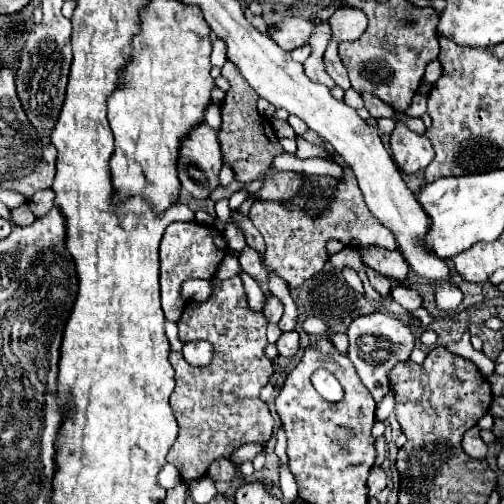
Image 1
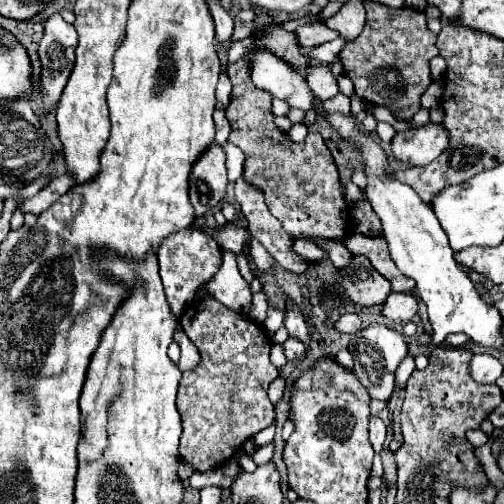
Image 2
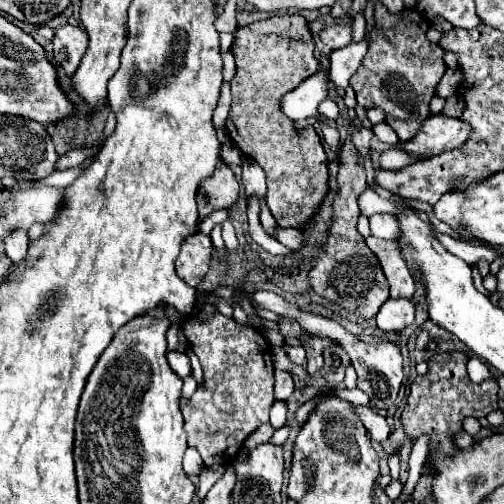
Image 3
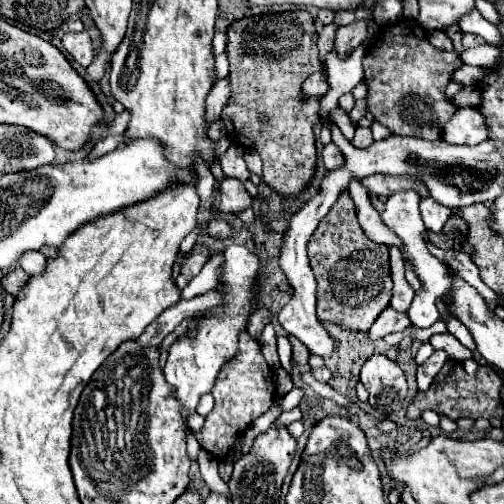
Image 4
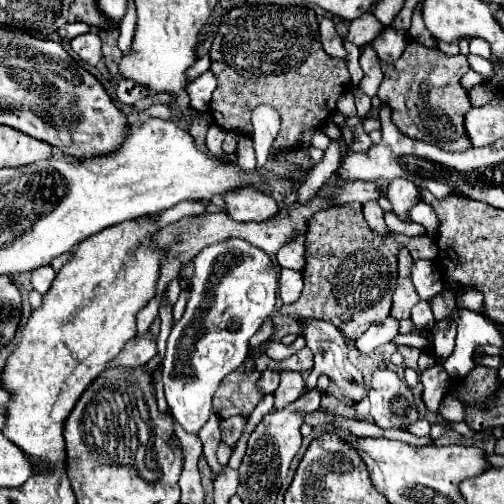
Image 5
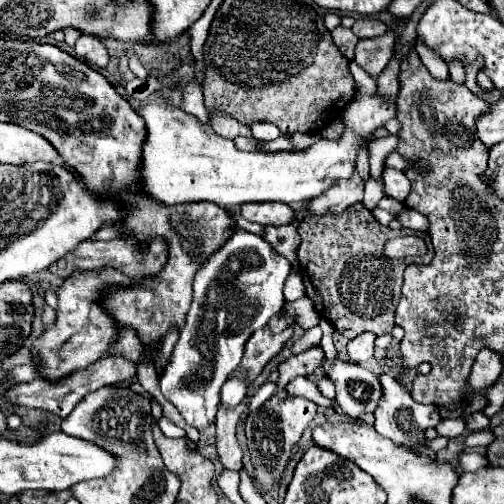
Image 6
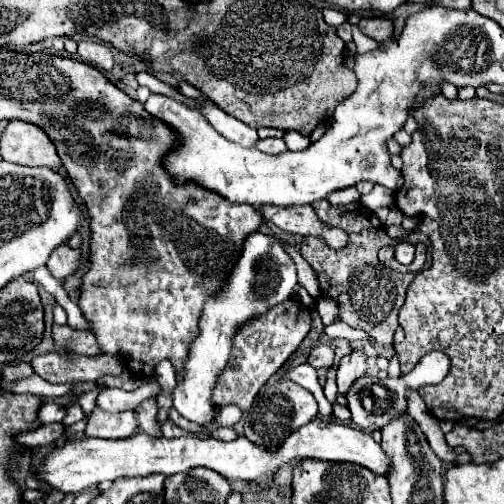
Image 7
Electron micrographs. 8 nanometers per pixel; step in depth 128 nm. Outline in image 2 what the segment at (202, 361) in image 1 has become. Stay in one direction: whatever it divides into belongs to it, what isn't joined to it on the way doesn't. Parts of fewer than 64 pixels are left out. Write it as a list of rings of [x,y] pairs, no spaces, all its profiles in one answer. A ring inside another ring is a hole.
[[[186,228],[184,232],[178,232],[176,236],[168,236],[168,240],[164,240],[158,252],[158,264],[164,282],[164,292],[168,296],[168,302],[172,304],[172,312],[180,316],[184,306],[196,298],[196,290],[200,288],[200,284],[210,280],[220,270],[222,248],[206,232],[198,228]],[[178,326],[178,330],[174,332],[174,342],[176,342],[176,344],[180,346],[180,350],[182,350],[182,358],[180,358],[178,368],[180,368],[182,372],[194,370],[194,368],[198,366],[198,362],[200,362],[200,354],[198,354],[198,348],[184,336],[184,332],[180,330],[180,326]]]

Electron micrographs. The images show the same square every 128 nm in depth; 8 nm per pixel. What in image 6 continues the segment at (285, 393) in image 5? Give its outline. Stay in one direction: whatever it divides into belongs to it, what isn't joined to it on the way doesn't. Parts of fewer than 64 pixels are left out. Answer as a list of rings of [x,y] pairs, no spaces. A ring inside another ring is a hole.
[[[300,376],[300,378],[292,378],[286,388],[288,388],[292,394],[304,396],[304,398],[312,400],[314,404],[322,406],[322,408],[334,408],[334,402],[328,400],[326,396],[322,396],[320,390],[318,390],[318,386],[316,386],[312,380],[308,380],[308,378],[302,378],[302,376]]]

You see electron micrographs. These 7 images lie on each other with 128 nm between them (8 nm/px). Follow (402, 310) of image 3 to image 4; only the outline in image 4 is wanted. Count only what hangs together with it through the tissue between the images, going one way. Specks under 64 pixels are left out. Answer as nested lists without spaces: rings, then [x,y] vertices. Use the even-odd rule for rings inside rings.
[[[388,306],[388,308],[382,312],[382,316],[376,318],[376,322],[372,324],[372,328],[368,330],[368,336],[370,336],[370,340],[378,340],[378,338],[384,338],[386,334],[402,332],[408,324],[410,324],[410,320],[408,320],[406,314],[396,312],[394,308]]]

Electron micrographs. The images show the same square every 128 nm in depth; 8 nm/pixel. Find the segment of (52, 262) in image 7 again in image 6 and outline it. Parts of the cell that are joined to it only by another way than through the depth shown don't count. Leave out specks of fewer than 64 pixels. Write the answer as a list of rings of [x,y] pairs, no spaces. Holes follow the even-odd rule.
[[[86,240],[80,242],[76,246],[76,250],[68,252],[66,256],[62,256],[60,260],[56,260],[50,266],[50,272],[60,276],[60,278],[70,278],[74,272],[86,272],[86,270],[100,270],[100,268],[114,268],[126,276],[144,276],[144,274],[154,274],[160,272],[160,268],[164,266],[168,258],[168,250],[166,244],[162,240],[152,240],[148,250],[140,250],[132,240],[108,240],[108,242],[94,242],[94,240]]]

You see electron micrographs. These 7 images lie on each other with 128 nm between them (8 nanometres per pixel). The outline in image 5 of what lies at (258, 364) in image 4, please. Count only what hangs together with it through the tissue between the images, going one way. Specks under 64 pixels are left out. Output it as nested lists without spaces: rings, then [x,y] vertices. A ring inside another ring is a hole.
[[[242,368],[232,372],[232,376],[226,376],[224,384],[220,384],[220,388],[216,390],[214,412],[220,418],[228,418],[234,414],[250,414],[262,400],[262,394],[256,388],[258,376],[258,370],[246,376]]]

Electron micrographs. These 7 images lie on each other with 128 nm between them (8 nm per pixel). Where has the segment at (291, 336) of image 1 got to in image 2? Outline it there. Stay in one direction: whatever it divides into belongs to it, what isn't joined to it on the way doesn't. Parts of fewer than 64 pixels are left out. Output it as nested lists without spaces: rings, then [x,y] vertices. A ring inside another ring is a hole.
[[[288,338],[288,340],[284,342],[284,354],[286,354],[288,360],[298,362],[298,360],[302,360],[302,356],[304,356],[304,344],[302,344],[298,338]]]

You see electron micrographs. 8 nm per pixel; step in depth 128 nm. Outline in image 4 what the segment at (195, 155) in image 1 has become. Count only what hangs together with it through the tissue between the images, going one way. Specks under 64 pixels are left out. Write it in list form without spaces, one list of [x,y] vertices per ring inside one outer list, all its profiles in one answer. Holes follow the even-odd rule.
[[[226,178],[220,184],[216,200],[214,200],[212,206],[216,210],[220,210],[220,212],[238,214],[238,212],[244,212],[246,208],[250,208],[252,204],[254,204],[254,198],[246,192],[246,188],[242,186],[242,182],[236,180],[236,178]]]

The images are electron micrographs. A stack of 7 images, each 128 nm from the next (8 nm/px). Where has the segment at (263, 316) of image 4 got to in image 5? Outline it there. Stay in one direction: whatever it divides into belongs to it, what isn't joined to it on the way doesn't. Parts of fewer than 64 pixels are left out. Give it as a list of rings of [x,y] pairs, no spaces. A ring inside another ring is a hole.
[[[346,204],[344,208],[330,208],[328,212],[320,212],[320,216],[312,216],[308,222],[308,234],[306,234],[306,264],[302,268],[304,276],[304,290],[292,306],[283,305],[280,313],[285,315],[304,316],[304,318],[316,318],[334,324],[346,338],[360,338],[372,324],[378,324],[380,320],[390,316],[392,308],[392,294],[398,280],[398,250],[400,244],[432,244],[434,240],[428,234],[422,234],[422,238],[410,238],[404,234],[378,234],[370,230],[370,226],[364,220],[362,206],[360,204]],[[269,316],[263,322],[258,332],[256,332],[256,334],[254,334],[254,336],[252,336],[252,338],[250,339],[250,346],[252,348],[256,348],[256,346],[259,346],[260,344],[262,344],[262,342],[268,340],[268,338],[270,338],[273,333],[273,326],[273,316]]]

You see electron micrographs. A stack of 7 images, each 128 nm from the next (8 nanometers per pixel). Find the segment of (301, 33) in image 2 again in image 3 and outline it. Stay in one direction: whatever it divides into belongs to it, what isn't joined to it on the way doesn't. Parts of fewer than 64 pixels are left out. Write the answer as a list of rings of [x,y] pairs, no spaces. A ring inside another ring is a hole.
[[[332,24],[320,30],[320,38],[332,50],[344,48],[352,42],[352,24]]]

